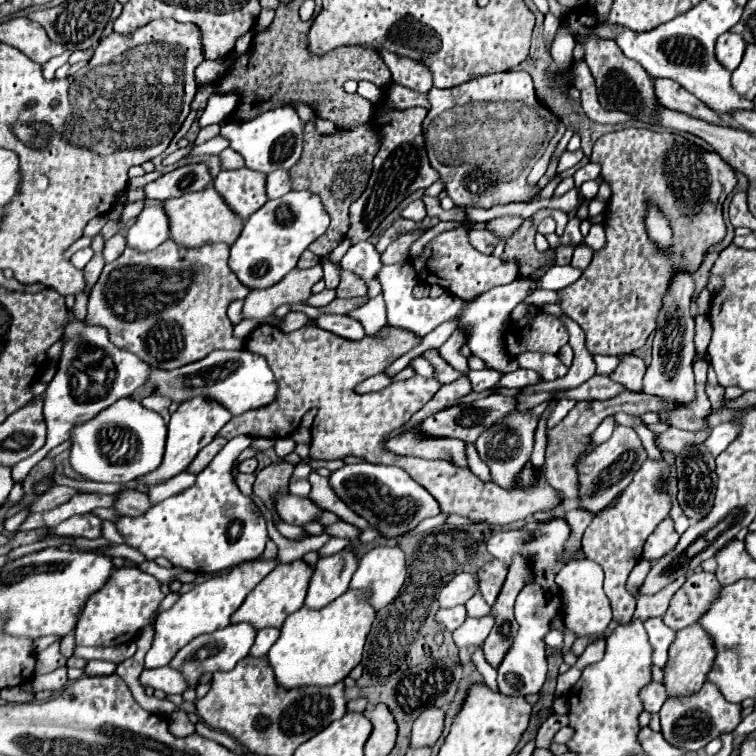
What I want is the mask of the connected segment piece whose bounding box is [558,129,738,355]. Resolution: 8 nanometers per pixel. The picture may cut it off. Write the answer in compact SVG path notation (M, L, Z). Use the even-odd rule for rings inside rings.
M622 129L602 135L592 149L592 163L602 167L600 177L610 183L612 195L604 211L606 245L594 251L592 263L578 281L558 291L558 305L564 315L572 317L586 333L586 349L594 355L620 355L640 349L648 335L656 329L656 319L662 309L662 299L670 289L672 277L680 271L694 273L708 249L720 243L726 235L726 223L722 217L722 205L728 193L736 187L736 169L724 161L716 151L704 151L690 143L680 133L650 131L650 129ZM648 207L660 207L662 215L670 221L672 243L670 247L658 247L646 231Z

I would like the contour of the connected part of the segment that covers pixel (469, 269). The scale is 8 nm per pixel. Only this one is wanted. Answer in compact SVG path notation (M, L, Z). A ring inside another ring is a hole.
M457 227L445 231L436 239L432 239L422 254L410 261L414 265L418 278L432 286L438 284L446 291L454 293L460 299L472 299L476 293L484 293L493 287L511 283L518 277L518 261L502 259L502 265L496 263L496 255L488 257L472 248L465 227ZM500 266L500 270L496 270Z

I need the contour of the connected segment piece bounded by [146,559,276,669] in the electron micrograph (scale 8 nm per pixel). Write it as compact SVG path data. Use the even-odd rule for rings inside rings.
M254 561L240 567L234 567L232 571L226 571L222 575L216 575L200 585L196 585L192 591L184 593L168 611L162 611L154 622L154 643L150 651L146 653L146 669L156 669L168 665L168 659L176 655L180 647L190 643L194 637L202 633L212 633L216 629L222 629L230 623L230 615L242 605L246 595L276 567L274 561Z

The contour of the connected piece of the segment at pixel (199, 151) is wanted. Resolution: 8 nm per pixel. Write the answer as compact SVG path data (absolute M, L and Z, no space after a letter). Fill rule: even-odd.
M219 134L202 145L194 146L187 157L195 155L219 155L228 147L229 141Z

